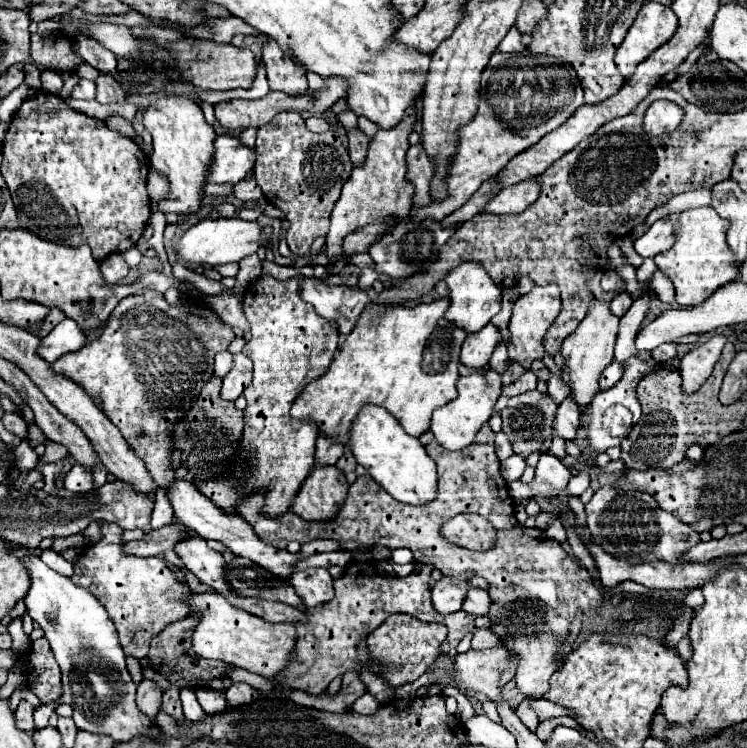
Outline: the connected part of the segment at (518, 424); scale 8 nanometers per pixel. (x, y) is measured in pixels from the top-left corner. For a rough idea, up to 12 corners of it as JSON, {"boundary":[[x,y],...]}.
{"boundary":[[530,390],[508,398],[502,432],[526,460],[554,432],[558,402]]}

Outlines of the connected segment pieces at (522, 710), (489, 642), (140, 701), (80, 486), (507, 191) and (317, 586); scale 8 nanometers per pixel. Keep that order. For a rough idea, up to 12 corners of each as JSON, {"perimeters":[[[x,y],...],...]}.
{"perimeters":[[[526,702],[516,708],[516,714],[530,732],[536,732],[538,718]],[[488,630],[474,632],[472,650],[498,644],[496,634]],[[154,680],[138,684],[136,704],[144,716],[156,718],[162,690]],[[74,464],[64,478],[70,492],[94,490],[92,472]],[[534,180],[504,186],[482,214],[514,216],[538,198]],[[326,568],[294,572],[290,582],[306,608],[334,596]]]}

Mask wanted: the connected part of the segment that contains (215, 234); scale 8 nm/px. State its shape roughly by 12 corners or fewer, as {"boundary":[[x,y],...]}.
{"boundary":[[242,218],[200,220],[176,242],[192,264],[240,262],[262,244]]}

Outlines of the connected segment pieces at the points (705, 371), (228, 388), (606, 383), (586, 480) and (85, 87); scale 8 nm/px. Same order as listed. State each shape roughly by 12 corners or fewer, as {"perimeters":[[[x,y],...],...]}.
{"perimeters":[[[728,338],[710,340],[680,360],[682,388],[696,392],[718,362]],[[242,352],[224,378],[220,396],[236,400],[252,380],[252,360]],[[614,361],[600,378],[600,390],[616,386],[624,367]],[[594,460],[584,470],[570,478],[570,496],[580,494],[590,486],[590,472]],[[80,80],[70,97],[95,100],[95,82]]]}

